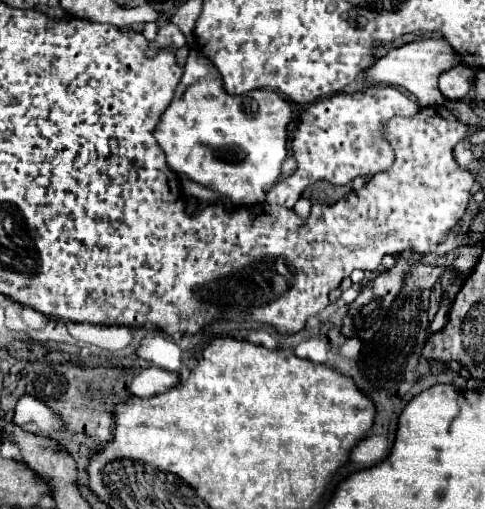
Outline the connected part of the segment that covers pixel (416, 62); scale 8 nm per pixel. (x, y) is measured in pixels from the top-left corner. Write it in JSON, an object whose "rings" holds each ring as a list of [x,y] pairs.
{"rings":[[[420,39],[420,41],[408,43],[408,45],[390,49],[388,55],[378,59],[376,65],[366,71],[364,85],[384,83],[384,85],[392,85],[392,87],[402,87],[402,89],[410,91],[412,95],[416,95],[416,99],[418,99],[416,103],[420,107],[428,107],[428,105],[444,103],[444,97],[438,89],[438,77],[442,71],[456,67],[458,63],[460,63],[458,55],[444,39]]]}

